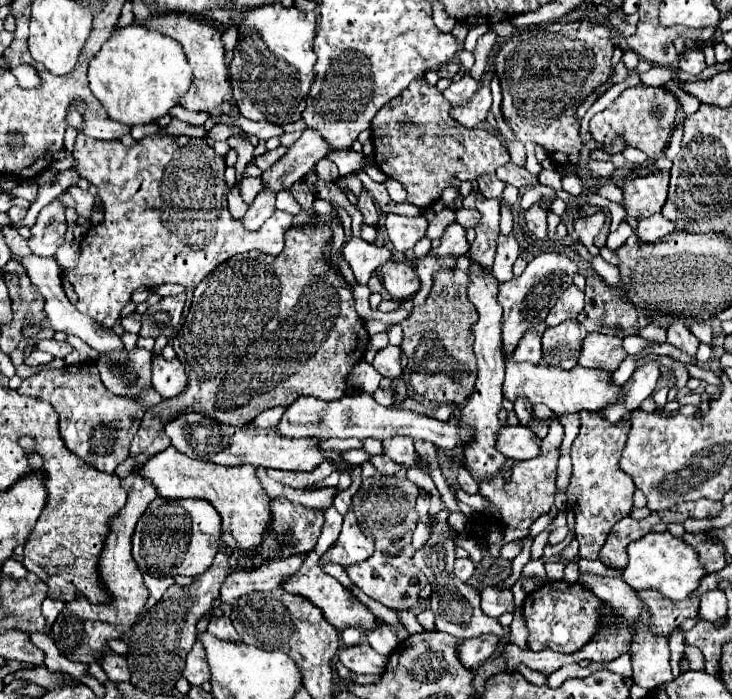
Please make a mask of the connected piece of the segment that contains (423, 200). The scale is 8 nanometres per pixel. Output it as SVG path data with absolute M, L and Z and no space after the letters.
M423 77L411 85L375 115L371 123L375 157L373 163L391 179L397 179L409 193L407 201L427 209L441 199L447 187L459 189L463 181L477 181L481 175L509 161L507 147L493 129L467 129L451 117L451 103L443 93Z

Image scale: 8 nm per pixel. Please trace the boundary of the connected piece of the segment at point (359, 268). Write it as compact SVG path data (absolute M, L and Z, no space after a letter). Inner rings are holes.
M351 237L351 241L343 249L343 257L351 265L355 279L361 285L367 285L371 275L393 257L393 251L387 249L385 245L377 247L373 243L363 241L361 237Z

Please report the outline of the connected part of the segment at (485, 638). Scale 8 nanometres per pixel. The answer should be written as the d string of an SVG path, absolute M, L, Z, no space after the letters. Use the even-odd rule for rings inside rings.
M479 635L459 645L459 659L467 669L473 669L481 665L485 659L489 659L497 651L497 647L499 647L497 635Z

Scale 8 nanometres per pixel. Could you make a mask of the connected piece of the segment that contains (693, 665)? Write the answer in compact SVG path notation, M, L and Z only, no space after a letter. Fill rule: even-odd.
M687 646L687 649L685 649L682 657L685 657L688 660L689 670L705 669L704 657L700 650L696 647Z

